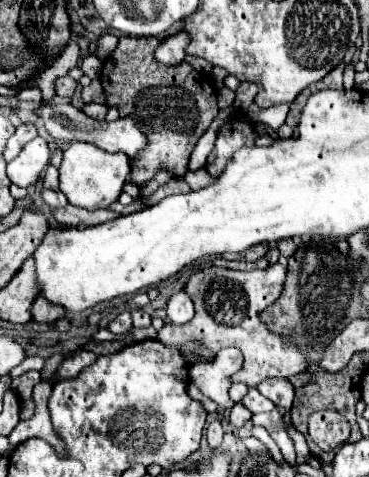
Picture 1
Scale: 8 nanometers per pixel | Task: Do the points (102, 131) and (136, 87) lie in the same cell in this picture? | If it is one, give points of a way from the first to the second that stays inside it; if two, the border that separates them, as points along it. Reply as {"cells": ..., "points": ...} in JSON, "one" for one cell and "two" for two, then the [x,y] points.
{"cells":"two","points":[[120,117],[132,118],[147,139],[145,149],[142,149],[136,155],[135,160],[131,162]]}

